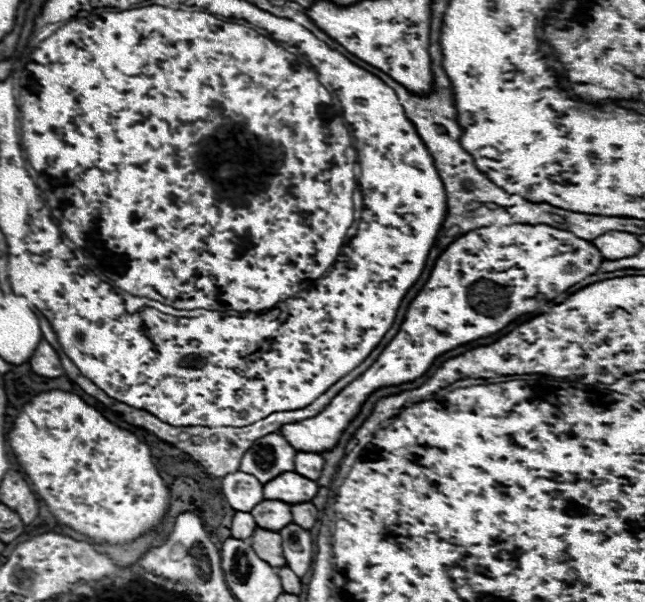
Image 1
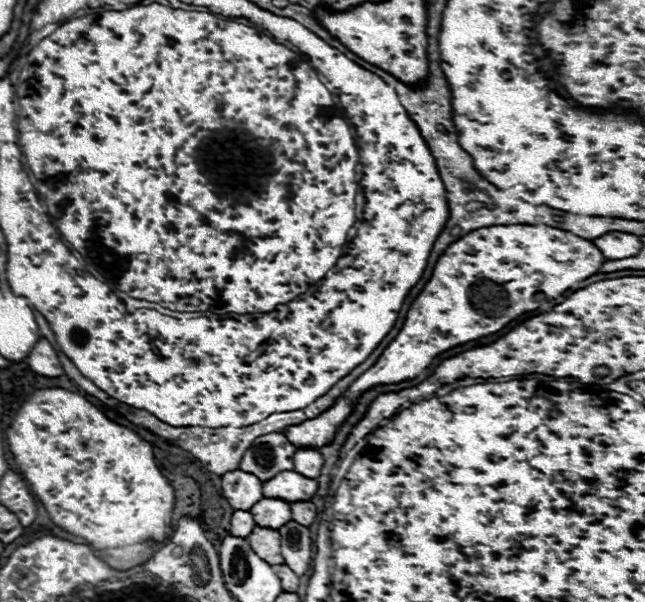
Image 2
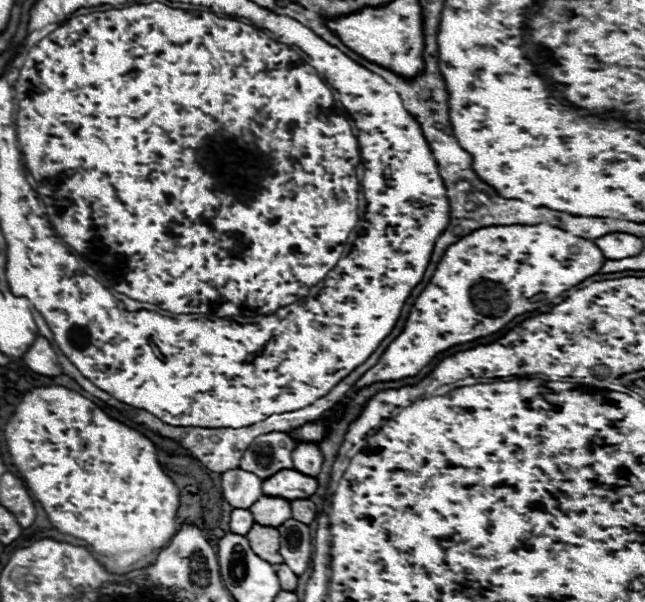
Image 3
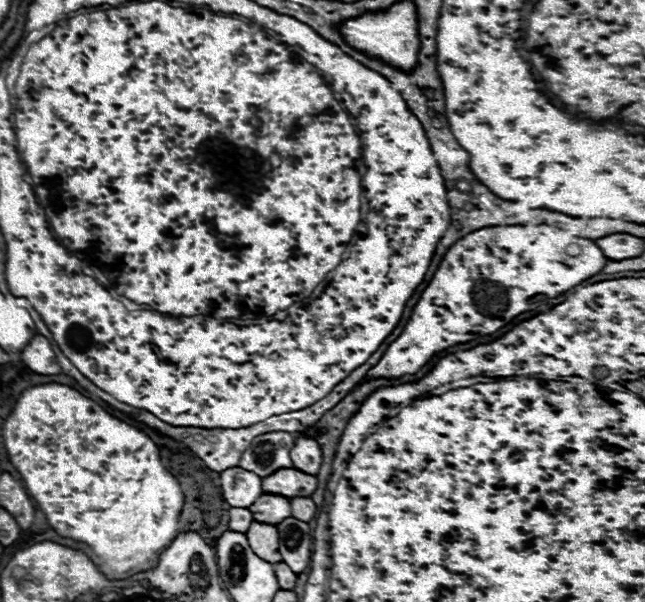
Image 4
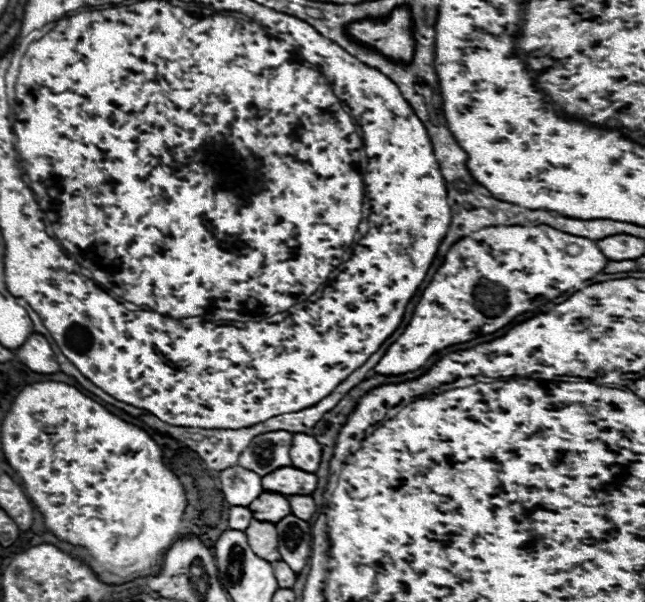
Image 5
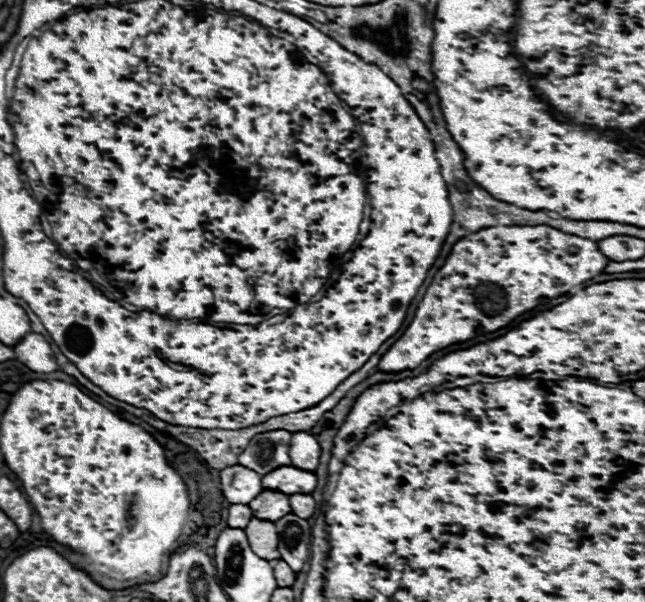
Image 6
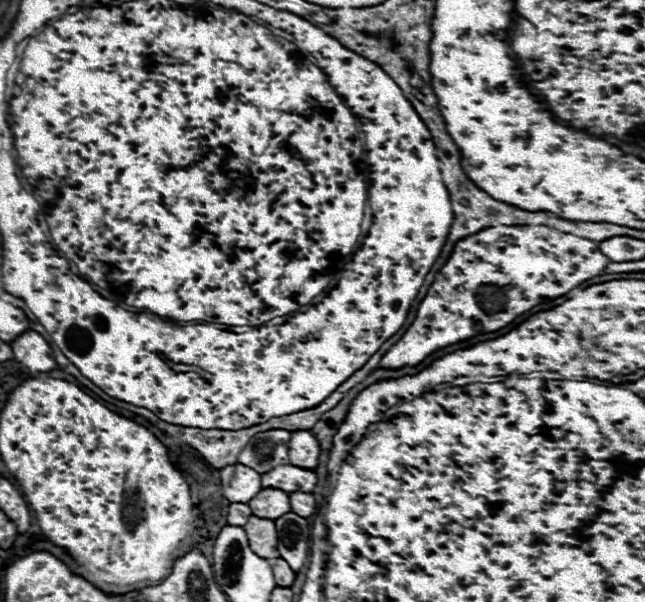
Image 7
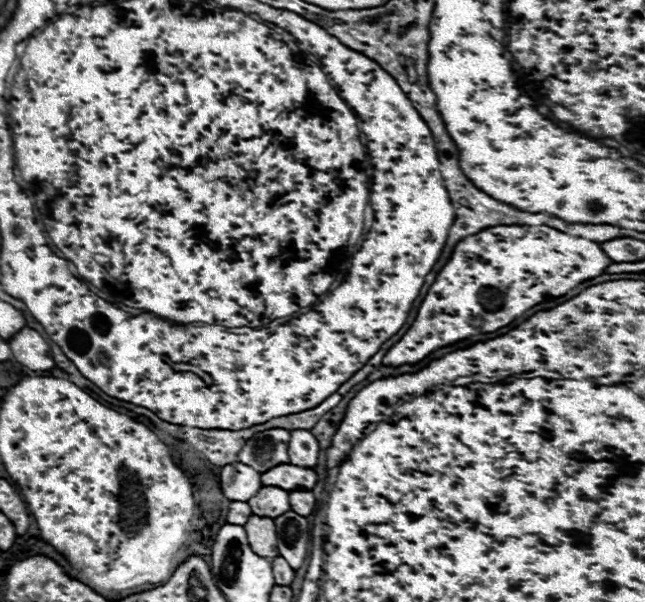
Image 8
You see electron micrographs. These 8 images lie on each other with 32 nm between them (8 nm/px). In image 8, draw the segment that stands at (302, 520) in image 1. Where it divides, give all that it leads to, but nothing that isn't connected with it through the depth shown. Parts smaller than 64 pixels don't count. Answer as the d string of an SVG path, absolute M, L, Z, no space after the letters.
M298 490L298 492L290 492L290 506L296 514L302 514L304 518L310 516L314 512L314 494L312 492L304 492L304 490Z

